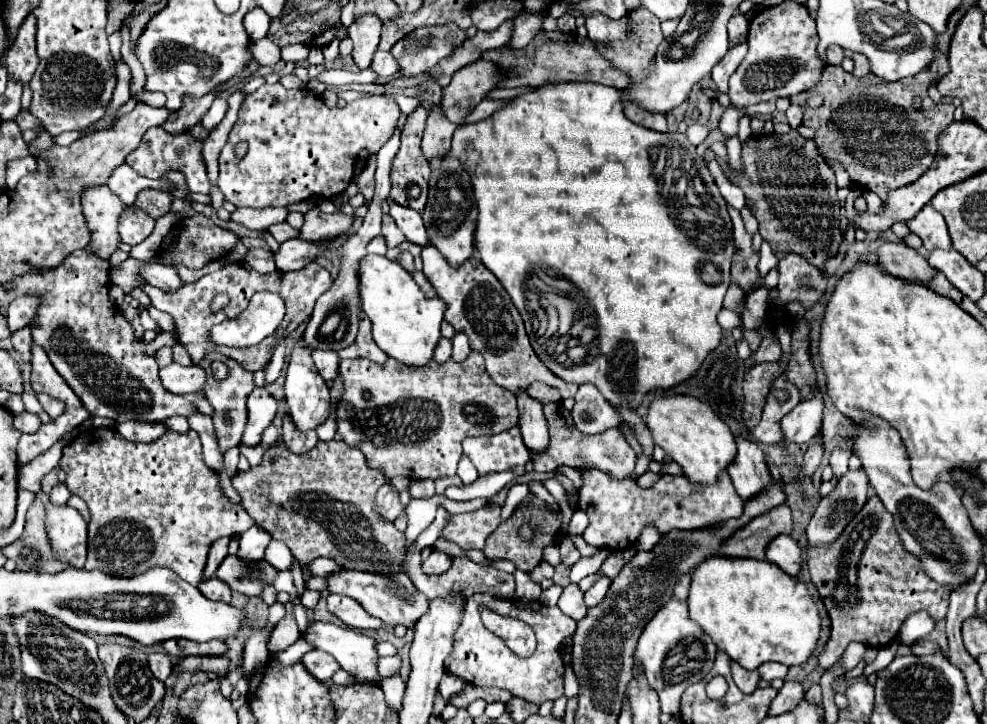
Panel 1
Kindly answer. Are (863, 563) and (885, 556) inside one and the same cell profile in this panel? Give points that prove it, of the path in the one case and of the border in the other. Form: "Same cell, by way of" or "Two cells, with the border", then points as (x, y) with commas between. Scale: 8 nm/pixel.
Same cell, by way of (874, 560)

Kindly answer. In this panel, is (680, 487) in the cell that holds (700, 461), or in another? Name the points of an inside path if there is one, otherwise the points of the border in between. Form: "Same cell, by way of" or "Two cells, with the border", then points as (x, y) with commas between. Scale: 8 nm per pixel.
Two cells, with the border (683, 475), (693, 485), (712, 485), (719, 481), (721, 473), (727, 471)

